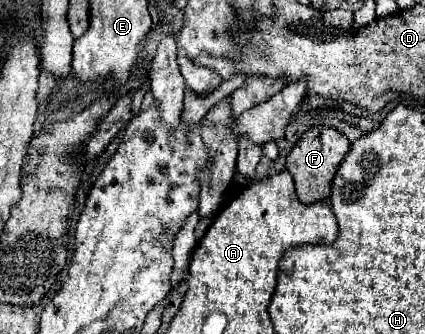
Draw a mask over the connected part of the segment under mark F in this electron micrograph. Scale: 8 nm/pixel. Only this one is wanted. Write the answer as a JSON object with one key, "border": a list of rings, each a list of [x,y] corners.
{"border":[[[317,126],[301,136],[301,140],[295,144],[291,154],[287,156],[287,170],[293,176],[297,196],[303,204],[315,204],[317,200],[329,198],[331,180],[347,152],[349,152],[349,140],[345,140],[345,136],[341,136],[341,132],[333,128]]]}

